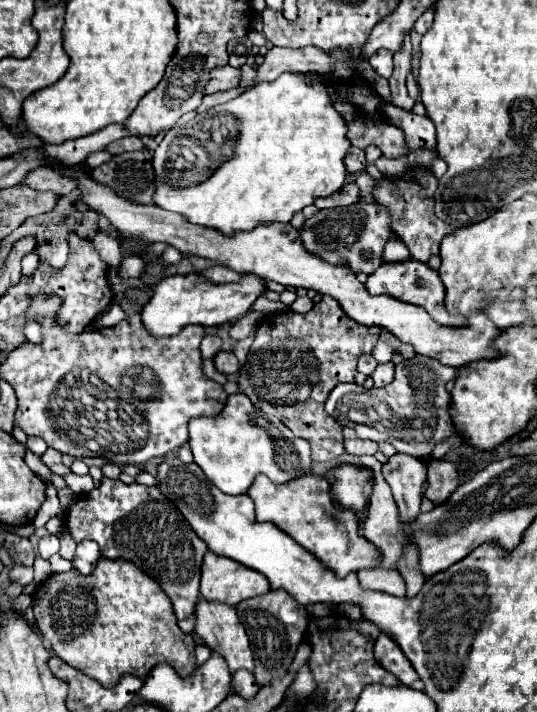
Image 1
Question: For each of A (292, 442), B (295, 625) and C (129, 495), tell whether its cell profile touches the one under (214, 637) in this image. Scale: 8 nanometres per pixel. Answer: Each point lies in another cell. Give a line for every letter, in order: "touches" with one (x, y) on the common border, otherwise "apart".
A: apart
B: touches (248, 638)
C: touches (196, 605)

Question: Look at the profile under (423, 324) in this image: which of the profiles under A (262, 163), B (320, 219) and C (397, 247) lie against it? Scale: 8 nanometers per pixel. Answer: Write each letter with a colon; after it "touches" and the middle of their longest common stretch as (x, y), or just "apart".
A: touches (215, 227)
B: touches (320, 258)
C: apart

